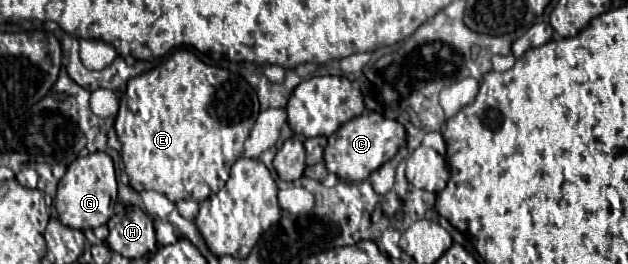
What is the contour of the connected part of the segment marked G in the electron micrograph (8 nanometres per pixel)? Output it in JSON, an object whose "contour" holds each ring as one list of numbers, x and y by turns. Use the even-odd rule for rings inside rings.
{"contour":[[94,152,84,158,76,158,64,178,58,182,58,194,56,194,56,210,62,224,76,230,86,228,98,228,106,224,112,216,112,204,116,198,116,172,114,162,106,152]]}

